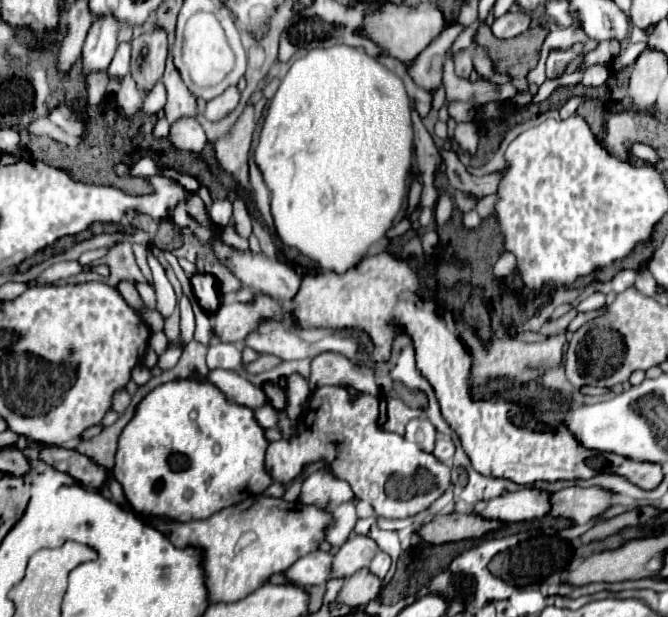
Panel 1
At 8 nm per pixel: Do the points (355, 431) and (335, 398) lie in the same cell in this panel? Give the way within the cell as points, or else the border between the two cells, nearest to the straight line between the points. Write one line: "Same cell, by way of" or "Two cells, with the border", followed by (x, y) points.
Same cell, by way of (345, 419)

